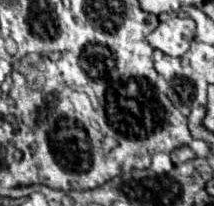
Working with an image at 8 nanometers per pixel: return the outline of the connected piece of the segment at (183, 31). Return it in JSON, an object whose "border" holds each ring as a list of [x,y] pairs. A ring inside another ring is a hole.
{"border":[[[174,17],[170,21],[162,21],[146,37],[146,41],[154,49],[158,49],[170,57],[182,57],[194,39],[194,29],[196,29],[196,25],[190,17]]]}

